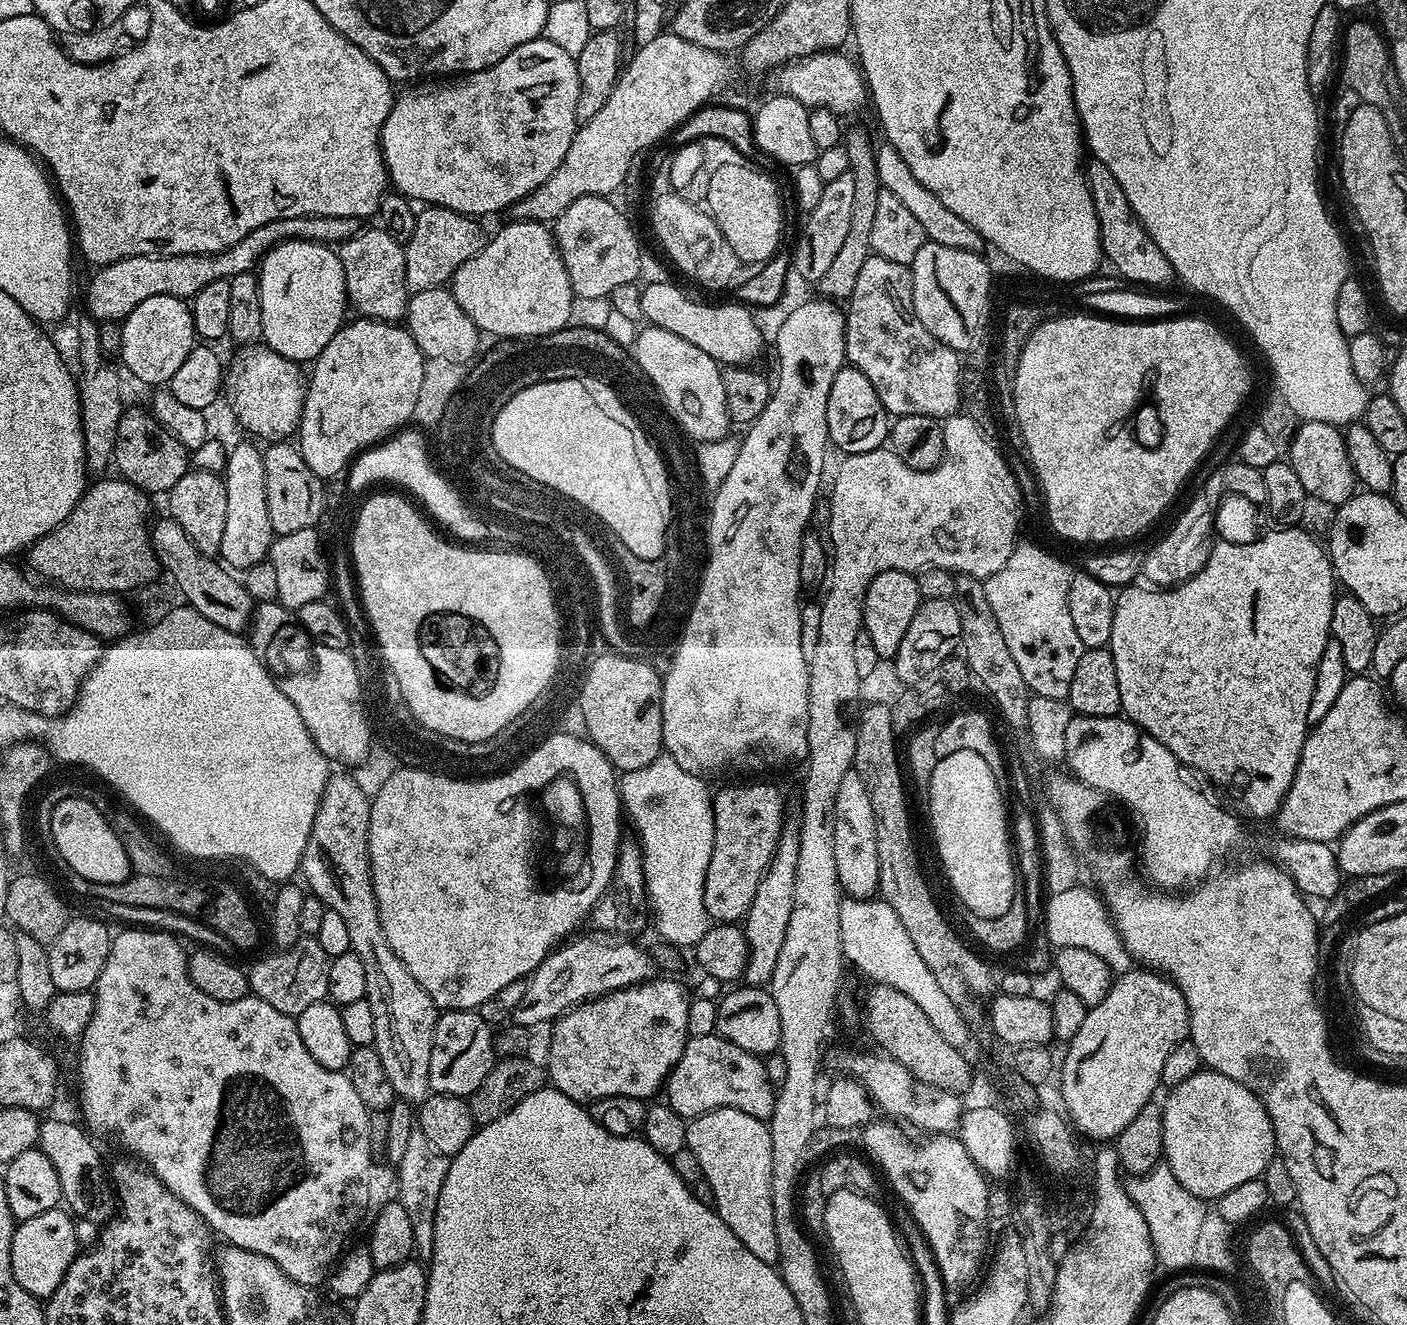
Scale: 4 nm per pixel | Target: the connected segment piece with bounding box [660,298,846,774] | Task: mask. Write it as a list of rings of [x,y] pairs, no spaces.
[[[811,298],[804,306],[795,310],[790,318],[786,319],[785,324],[774,335],[774,342],[776,342],[776,360],[780,363],[780,369],[776,372],[776,380],[774,378],[774,387],[771,389],[771,396],[766,402],[765,409],[762,410],[758,418],[753,421],[748,432],[744,436],[744,440],[739,441],[740,449],[738,450],[738,458],[734,458],[734,466],[730,466],[730,474],[726,474],[726,478],[721,482],[719,488],[715,489],[716,496],[710,500],[711,514],[710,514],[710,566],[706,578],[703,578],[702,592],[694,604],[694,615],[692,625],[689,627],[686,638],[683,639],[684,645],[678,650],[678,658],[675,659],[675,667],[671,669],[671,673],[665,675],[663,678],[664,693],[660,699],[660,703],[664,710],[664,727],[662,728],[662,738],[664,739],[664,752],[674,758],[674,762],[678,762],[678,766],[682,766],[682,770],[687,772],[694,772],[697,774],[705,774],[704,772],[716,772],[719,768],[737,768],[740,772],[764,772],[767,768],[784,768],[787,764],[792,764],[795,760],[803,761],[808,754],[808,715],[810,714],[810,678],[808,677],[808,665],[810,663],[809,657],[806,655],[806,644],[804,648],[804,632],[800,629],[800,591],[802,585],[800,583],[800,551],[802,550],[802,542],[804,541],[806,533],[809,531],[808,523],[812,520],[812,511],[816,508],[816,495],[820,492],[820,475],[824,472],[824,455],[830,452],[830,441],[828,438],[828,427],[826,426],[826,402],[830,402],[830,385],[834,382],[834,377],[837,376],[838,370],[845,367],[846,357],[844,351],[846,350],[846,326],[844,325],[844,317],[846,315],[845,309],[839,303],[833,302],[827,298]]]

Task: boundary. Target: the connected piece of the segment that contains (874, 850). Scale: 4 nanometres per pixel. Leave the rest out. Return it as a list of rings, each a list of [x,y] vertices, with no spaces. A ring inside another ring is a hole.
[[[856,771],[842,778],[838,798],[834,801],[834,866],[838,866],[840,887],[849,897],[872,898],[880,887],[878,864],[878,826],[874,806],[870,806],[870,790]]]

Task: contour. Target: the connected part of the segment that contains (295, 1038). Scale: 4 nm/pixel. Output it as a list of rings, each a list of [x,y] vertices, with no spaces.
[[[128,926],[112,937],[112,945],[108,951],[106,962],[102,966],[102,974],[96,979],[94,985],[94,1014],[78,1041],[78,1047],[80,1047],[80,1112],[84,1115],[85,1121],[83,1120],[83,1123],[86,1125],[87,1131],[97,1137],[117,1136],[122,1147],[129,1148],[133,1152],[133,1154],[131,1153],[133,1157],[143,1161],[175,1196],[182,1198],[182,1202],[186,1202],[186,1206],[194,1209],[217,1237],[219,1237],[218,1235],[225,1236],[231,1247],[250,1250],[254,1254],[262,1254],[273,1260],[294,1282],[304,1284],[307,1288],[316,1288],[323,1280],[329,1279],[334,1265],[341,1259],[342,1253],[345,1251],[346,1245],[344,1243],[347,1242],[348,1235],[359,1226],[360,1219],[363,1218],[364,1211],[368,1208],[368,1199],[372,1196],[372,1148],[374,1148],[374,1141],[370,1109],[364,1105],[362,1098],[358,1098],[358,1090],[354,1090],[349,1076],[344,1072],[326,1070],[326,1066],[318,1066],[318,1062],[314,1062],[310,1050],[306,1050],[306,1046],[302,1042],[302,1034],[298,1034],[298,1026],[293,1017],[282,1014],[282,1010],[274,1010],[274,1006],[270,1006],[270,1002],[262,1002],[257,996],[251,994],[234,1002],[218,1002],[218,998],[210,998],[210,994],[202,994],[202,990],[198,990],[198,986],[194,986],[194,982],[190,982],[190,974],[184,974],[184,968],[184,960],[176,944],[162,935],[151,934],[147,927]]]

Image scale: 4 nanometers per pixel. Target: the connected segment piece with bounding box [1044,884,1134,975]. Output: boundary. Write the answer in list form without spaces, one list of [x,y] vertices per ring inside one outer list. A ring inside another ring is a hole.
[[[1077,884],[1064,891],[1055,891],[1046,906],[1046,929],[1044,934],[1056,948],[1081,947],[1093,951],[1094,954],[1106,962],[1114,974],[1120,975],[1131,971],[1134,961],[1121,940],[1112,917],[1108,912],[1103,897],[1083,886]]]

